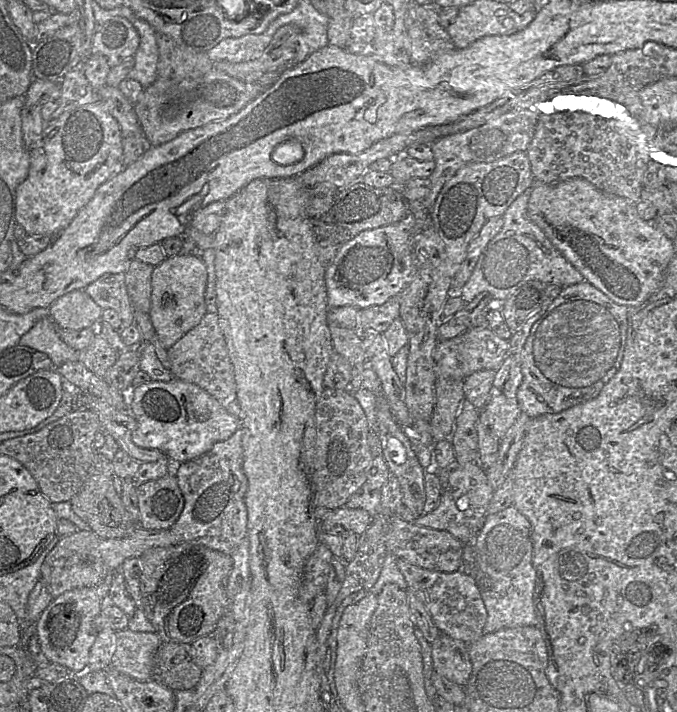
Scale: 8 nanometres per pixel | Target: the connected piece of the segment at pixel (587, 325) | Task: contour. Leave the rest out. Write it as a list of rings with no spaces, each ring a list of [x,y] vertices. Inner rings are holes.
[[[587,281],[561,287],[558,296],[533,324],[522,351],[523,381],[517,391],[521,410],[530,418],[554,414],[596,397],[619,370],[627,342],[628,306],[612,301]]]

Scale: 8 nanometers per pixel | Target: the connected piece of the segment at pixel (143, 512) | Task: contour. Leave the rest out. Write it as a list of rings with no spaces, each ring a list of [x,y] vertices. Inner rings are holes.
[[[173,471],[138,485],[136,493],[138,525],[147,530],[170,529],[184,508],[184,497]]]

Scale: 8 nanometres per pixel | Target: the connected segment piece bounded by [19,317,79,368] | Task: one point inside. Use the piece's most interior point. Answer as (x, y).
(42, 337)

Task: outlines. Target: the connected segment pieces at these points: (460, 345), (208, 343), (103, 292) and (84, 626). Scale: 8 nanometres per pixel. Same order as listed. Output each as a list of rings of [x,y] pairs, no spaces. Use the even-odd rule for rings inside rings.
[[[487,326],[472,327],[455,338],[439,341],[434,349],[433,357],[440,374],[464,381],[465,378],[480,370],[499,370],[509,350],[509,339],[497,336]]]
[[[206,313],[201,322],[167,350],[174,378],[193,383],[216,398],[231,414],[240,416],[233,364],[217,313]]]
[[[125,273],[104,274],[89,284],[84,291],[103,310],[115,310],[119,314],[124,327],[133,323],[134,308],[128,294]]]
[[[112,573],[96,586],[64,592],[41,612],[35,635],[48,660],[65,666],[74,674],[86,672],[90,649],[98,634],[93,621],[100,614],[101,601],[108,595],[111,579]]]

